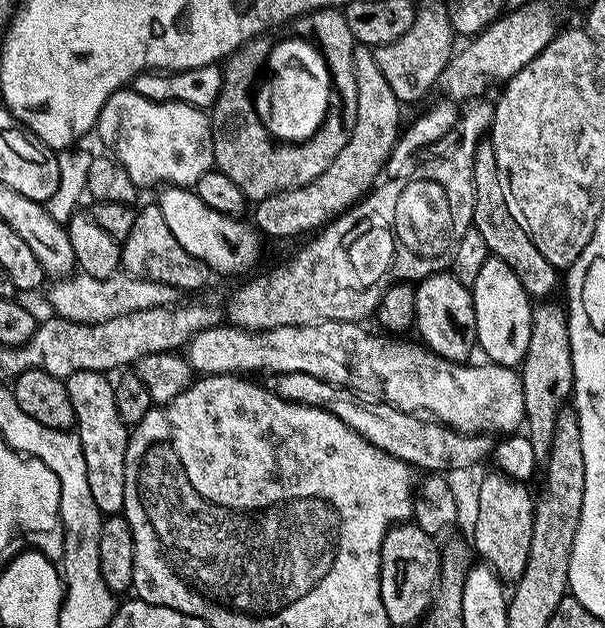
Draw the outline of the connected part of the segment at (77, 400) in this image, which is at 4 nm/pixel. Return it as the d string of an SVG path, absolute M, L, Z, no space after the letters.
M76 371L76 375L65 378L66 390L72 399L74 408L74 424L78 434L80 452L84 455L84 467L88 471L88 491L92 495L92 503L96 503L98 512L103 515L118 515L124 507L124 467L126 452L130 442L131 430L120 419L120 411L116 407L114 387L111 378L96 371Z

